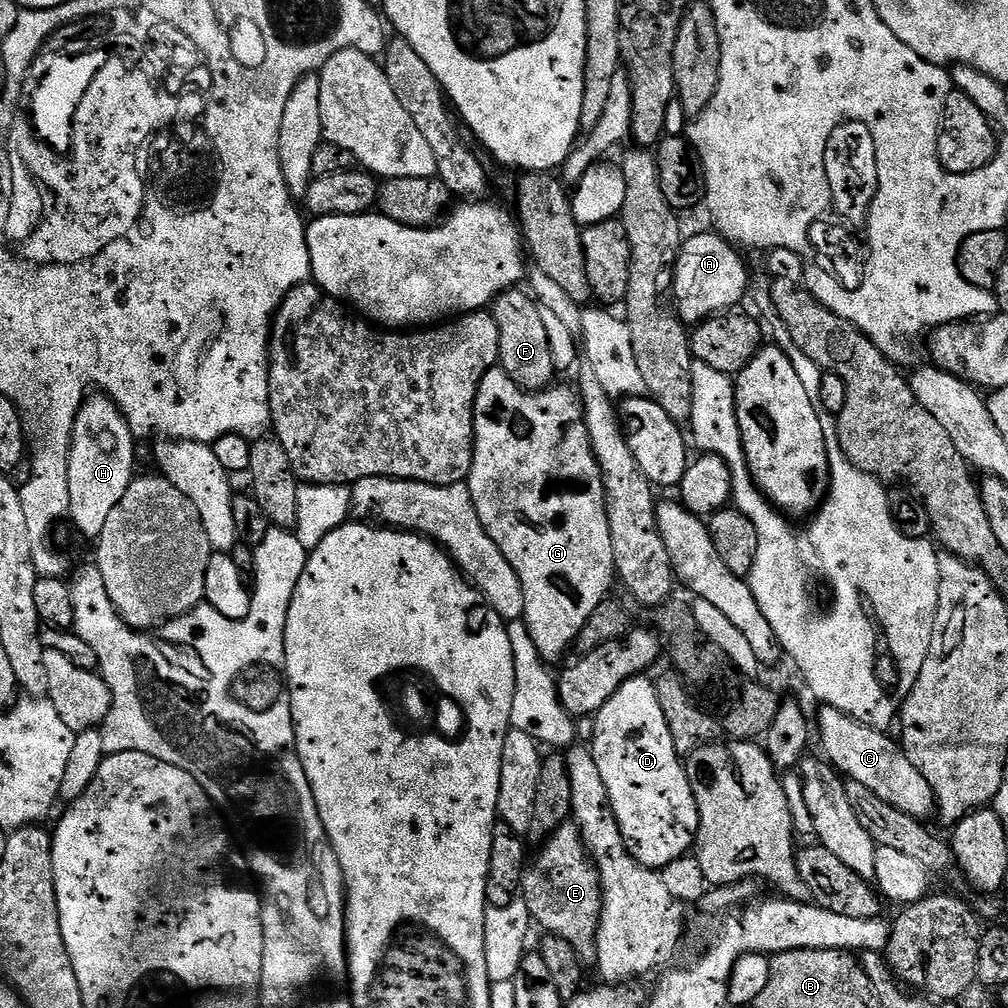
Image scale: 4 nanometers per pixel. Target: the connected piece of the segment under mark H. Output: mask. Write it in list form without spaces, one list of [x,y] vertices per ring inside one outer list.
[[[92,394],[81,404],[74,430],[72,446],[68,450],[68,481],[70,482],[70,506],[68,516],[84,536],[98,538],[106,518],[110,518],[114,506],[122,502],[122,494],[137,475],[137,437],[128,429],[124,415],[110,396]]]

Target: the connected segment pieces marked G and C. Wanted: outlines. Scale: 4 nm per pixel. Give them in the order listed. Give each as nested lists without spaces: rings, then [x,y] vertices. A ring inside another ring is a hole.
[[[497,366],[491,368],[487,374],[482,378],[482,382],[478,386],[478,394],[474,402],[474,458],[472,459],[472,469],[467,478],[467,486],[472,495],[474,506],[478,510],[478,518],[482,522],[482,526],[486,530],[486,534],[490,534],[490,538],[494,538],[494,542],[498,546],[498,550],[502,550],[502,554],[506,558],[506,562],[510,562],[510,566],[514,566],[514,574],[518,574],[518,582],[522,582],[522,598],[524,599],[524,615],[523,621],[527,624],[530,638],[533,639],[534,646],[540,652],[541,657],[545,661],[556,660],[563,654],[567,648],[571,649],[576,643],[576,636],[582,630],[582,626],[586,626],[586,622],[590,618],[590,614],[594,614],[594,610],[598,610],[598,606],[609,595],[608,592],[612,588],[612,580],[614,584],[614,577],[616,576],[616,563],[614,562],[614,546],[610,542],[610,522],[608,521],[608,511],[606,510],[606,502],[604,501],[604,483],[600,477],[600,468],[596,465],[596,456],[592,452],[592,443],[588,438],[588,431],[584,425],[584,410],[580,402],[579,395],[575,391],[572,392],[568,388],[556,388],[557,386],[549,387],[547,390],[538,392],[526,392],[519,388],[518,385],[510,379],[504,372],[504,369]]]
[[[827,706],[819,709],[820,717],[816,724],[820,727],[820,744],[824,747],[823,755],[829,764],[840,773],[841,777],[862,782],[866,790],[878,794],[882,802],[890,802],[898,810],[917,818],[933,815],[934,797],[930,786],[922,774],[910,762],[903,747],[895,739],[888,737],[887,731],[873,725],[864,724],[861,720],[847,716],[842,710]]]

